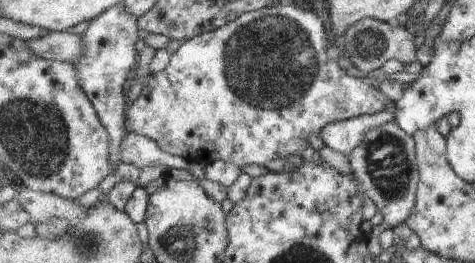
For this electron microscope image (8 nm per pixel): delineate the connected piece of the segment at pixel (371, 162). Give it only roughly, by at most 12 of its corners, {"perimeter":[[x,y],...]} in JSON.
{"perimeter":[[395,120],[348,156],[387,229],[406,223],[421,176]]}

